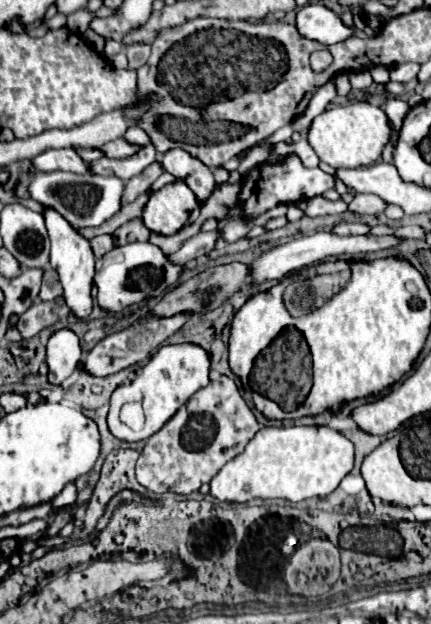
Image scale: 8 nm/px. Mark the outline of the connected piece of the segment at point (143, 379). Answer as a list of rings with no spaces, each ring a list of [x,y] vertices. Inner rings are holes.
[[[172,344],[172,346],[160,346],[156,354],[148,360],[148,364],[140,370],[140,374],[128,384],[128,386],[118,386],[110,398],[110,412],[108,412],[108,428],[118,440],[126,442],[138,442],[144,438],[150,438],[154,432],[158,432],[172,416],[174,412],[186,404],[186,400],[204,388],[210,378],[210,354],[198,346],[198,344]],[[124,402],[140,402],[144,406],[146,414],[146,424],[140,432],[132,432],[128,426],[124,426],[118,420],[118,410]]]

